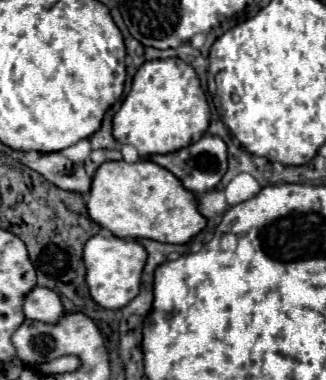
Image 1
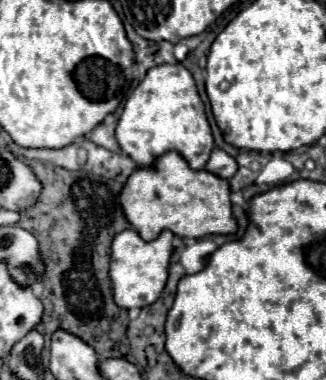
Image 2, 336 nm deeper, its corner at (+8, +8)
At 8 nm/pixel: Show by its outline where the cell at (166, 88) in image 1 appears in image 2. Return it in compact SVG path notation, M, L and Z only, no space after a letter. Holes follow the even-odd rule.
M178 62L150 68L124 104L116 126L116 140L122 152L138 166L150 166L156 156L176 150L190 168L202 170L214 148L214 138L192 74Z

